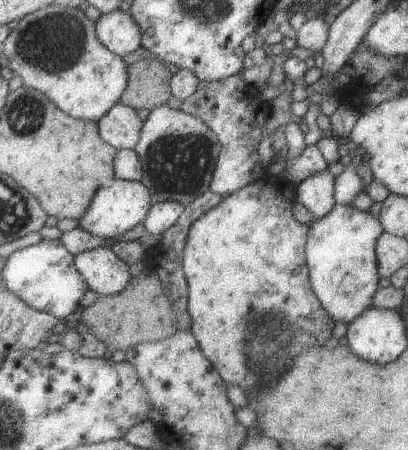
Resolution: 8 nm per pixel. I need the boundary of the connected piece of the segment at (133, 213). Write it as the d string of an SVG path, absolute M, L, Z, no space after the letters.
M115 179L111 186L101 187L89 206L87 214L79 221L79 228L102 237L117 238L135 228L139 222L144 222L152 209L152 194L148 186L141 181L126 181Z

